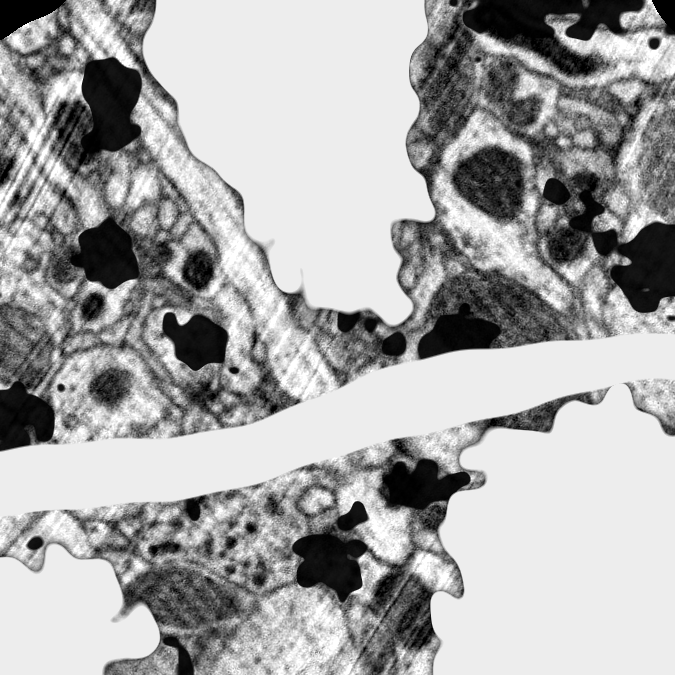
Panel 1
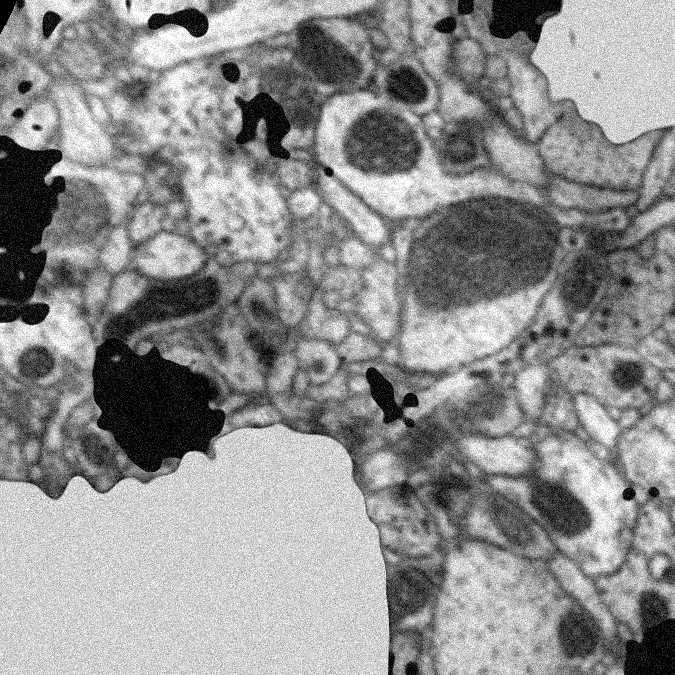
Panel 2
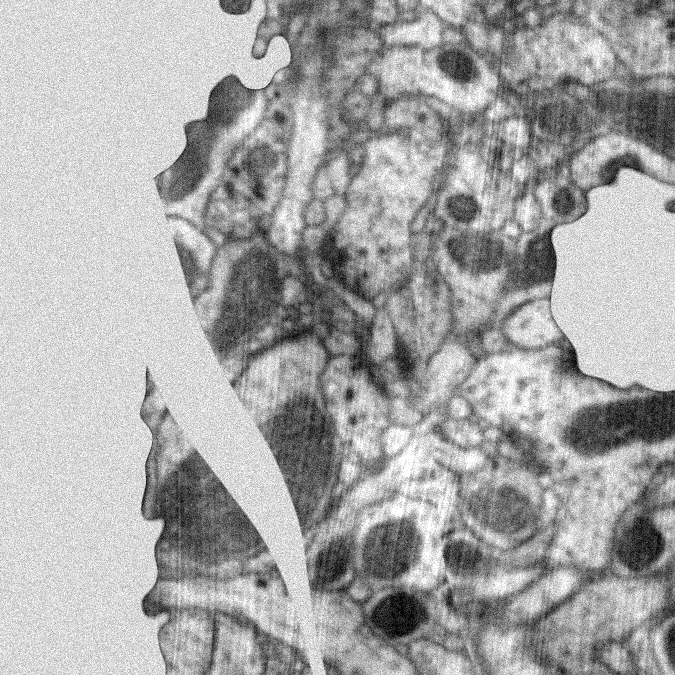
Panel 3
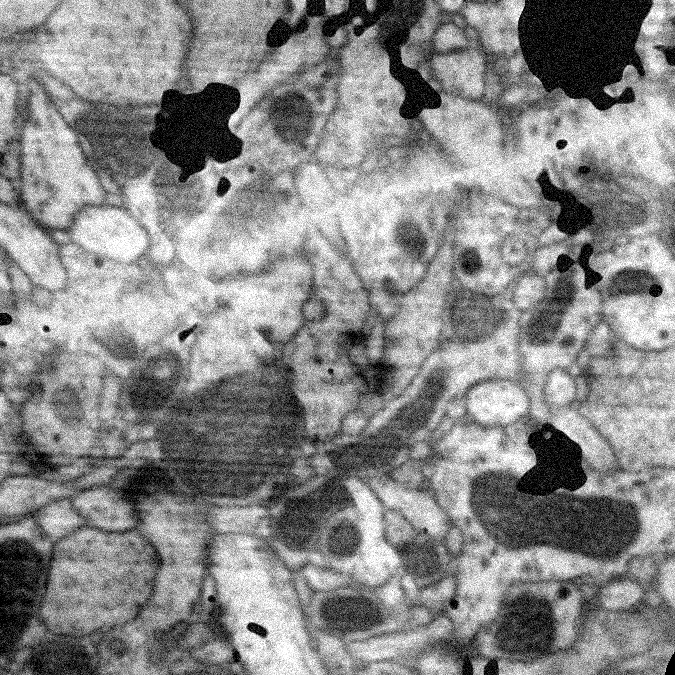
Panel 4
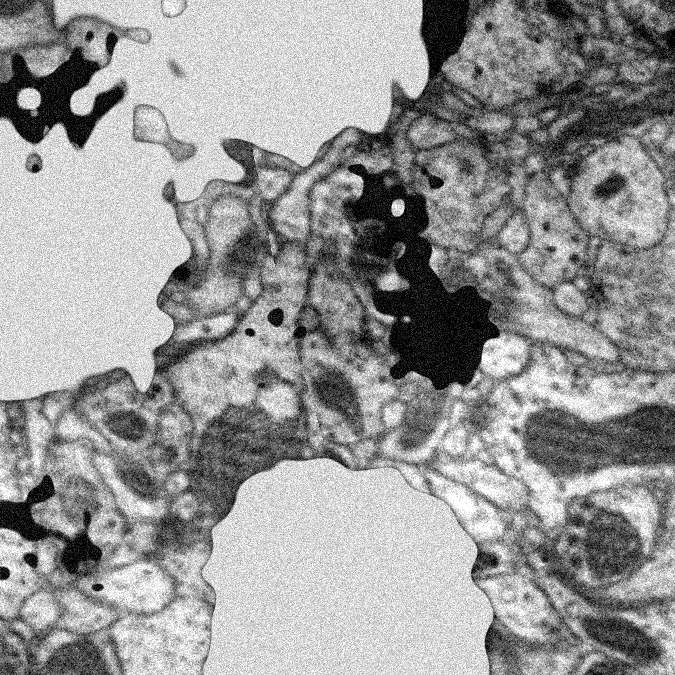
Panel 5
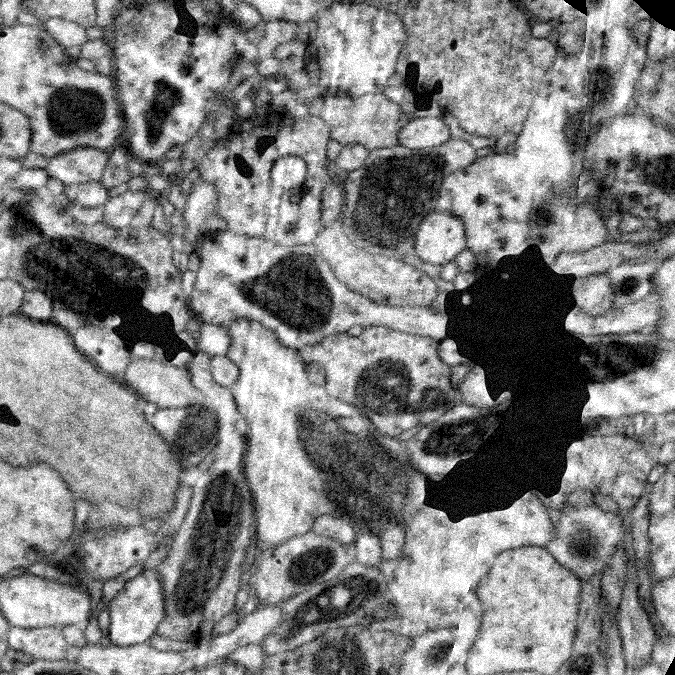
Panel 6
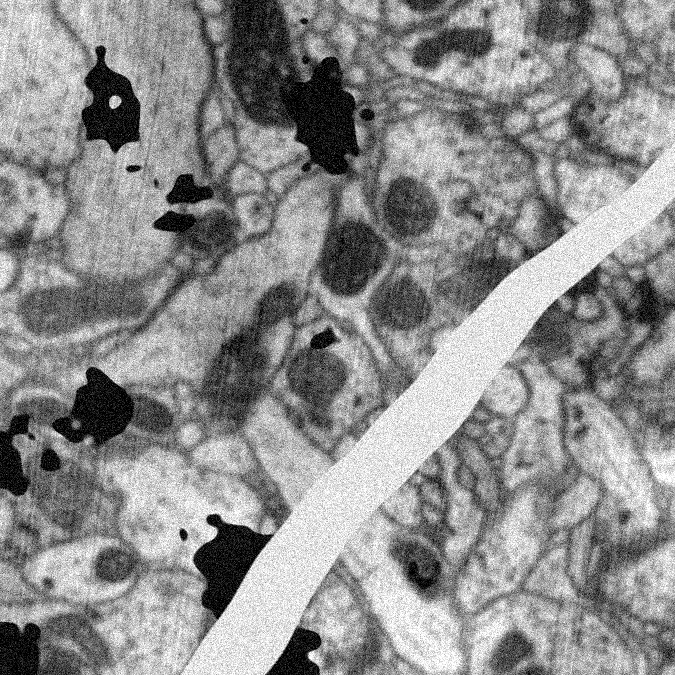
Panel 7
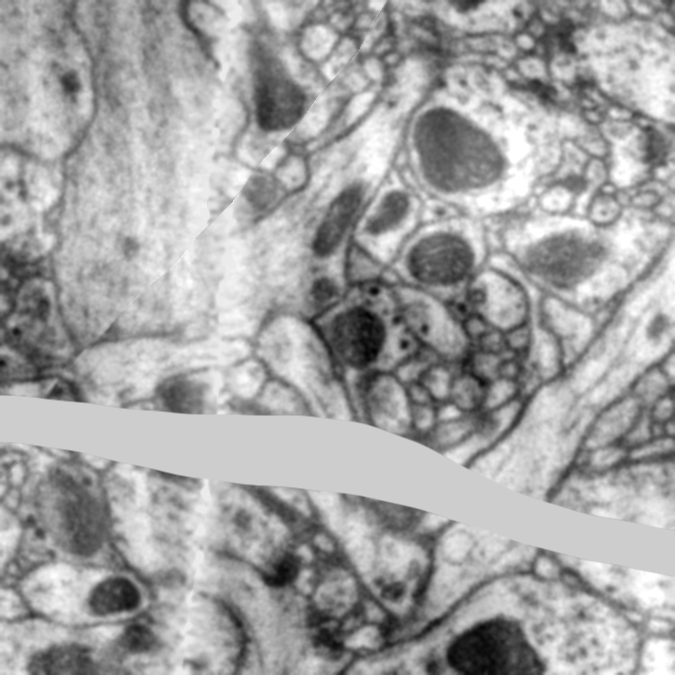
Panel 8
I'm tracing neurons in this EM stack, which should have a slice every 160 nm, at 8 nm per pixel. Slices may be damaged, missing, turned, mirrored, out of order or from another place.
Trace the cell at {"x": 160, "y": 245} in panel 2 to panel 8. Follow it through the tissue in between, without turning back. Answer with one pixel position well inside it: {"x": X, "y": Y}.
{"x": 502, "y": 303}

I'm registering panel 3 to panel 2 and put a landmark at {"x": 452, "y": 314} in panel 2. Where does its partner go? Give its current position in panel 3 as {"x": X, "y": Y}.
{"x": 276, "y": 416}

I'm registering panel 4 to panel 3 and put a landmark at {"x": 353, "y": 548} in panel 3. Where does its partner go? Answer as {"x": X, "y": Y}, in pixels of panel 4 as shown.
{"x": 298, "y": 530}

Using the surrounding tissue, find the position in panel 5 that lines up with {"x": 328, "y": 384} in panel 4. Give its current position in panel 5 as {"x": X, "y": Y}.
{"x": 345, "y": 384}

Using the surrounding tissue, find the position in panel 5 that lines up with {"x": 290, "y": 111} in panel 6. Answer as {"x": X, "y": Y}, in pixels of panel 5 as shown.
{"x": 528, "y": 167}

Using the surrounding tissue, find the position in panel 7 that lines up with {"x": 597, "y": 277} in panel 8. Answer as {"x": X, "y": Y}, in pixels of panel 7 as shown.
{"x": 588, "y": 362}

